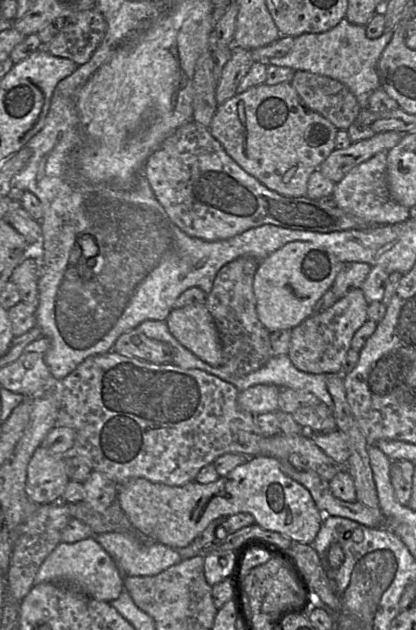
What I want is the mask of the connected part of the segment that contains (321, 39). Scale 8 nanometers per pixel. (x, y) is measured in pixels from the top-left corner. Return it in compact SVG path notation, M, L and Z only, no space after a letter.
M345 17L332 29L321 33L305 33L295 38L290 52L281 58L271 58L268 65L290 67L294 71L309 71L315 74L328 76L345 84L357 98L361 109L367 108L370 94L380 87L377 73L378 61L388 45L392 30L386 30L380 37L370 39L366 36L366 26L350 23Z

